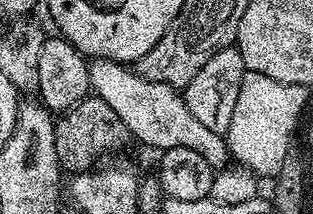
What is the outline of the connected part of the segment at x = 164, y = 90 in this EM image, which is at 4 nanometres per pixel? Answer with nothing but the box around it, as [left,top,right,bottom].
[89,58,230,172]

